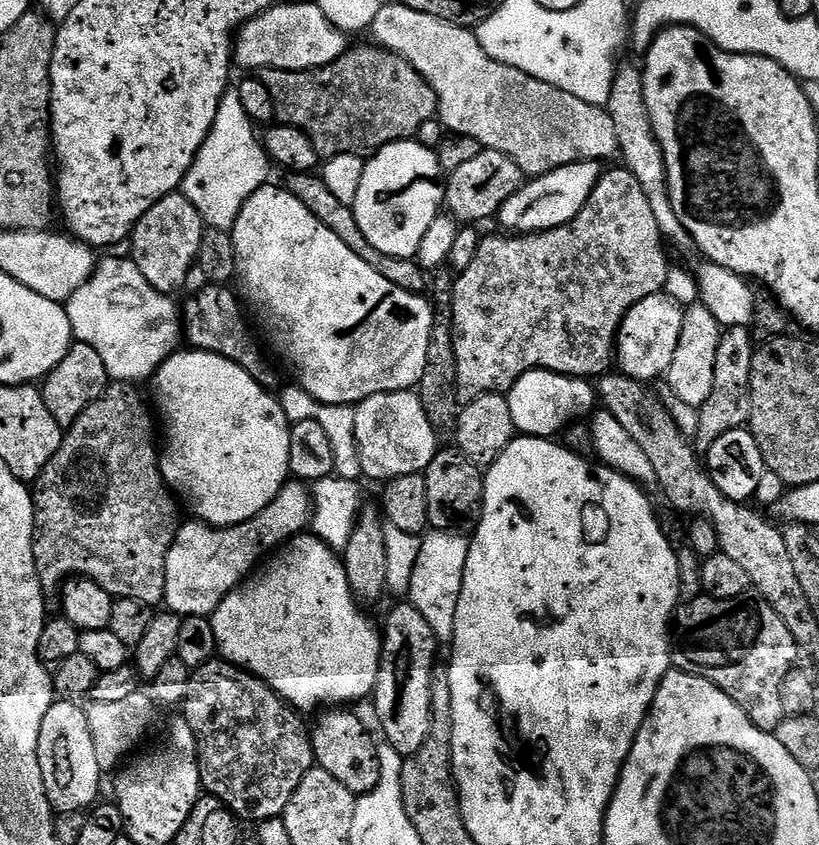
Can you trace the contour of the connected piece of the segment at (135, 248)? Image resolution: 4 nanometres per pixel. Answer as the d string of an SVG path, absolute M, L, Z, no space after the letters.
M182 194L162 198L132 227L130 259L142 270L142 278L165 294L179 293L186 282L186 274L196 267L196 256L202 246L206 225L198 210Z

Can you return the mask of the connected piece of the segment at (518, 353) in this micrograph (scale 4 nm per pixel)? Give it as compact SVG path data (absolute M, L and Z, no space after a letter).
M617 166L603 173L600 181L594 186L590 198L578 210L578 214L570 222L545 232L529 232L527 234L499 234L481 239L478 254L474 254L474 262L466 266L466 270L455 277L453 286L453 350L457 362L457 382L459 395L464 398L485 396L491 392L507 394L518 378L522 378L527 371L552 371L554 374L576 377L582 380L599 378L609 371L614 364L616 350L616 331L620 329L622 318L642 298L650 298L655 292L664 292L664 283L668 277L670 261L664 253L666 241L660 235L658 218L654 218L654 210L650 210L650 202L646 193L642 191L642 184L628 169Z

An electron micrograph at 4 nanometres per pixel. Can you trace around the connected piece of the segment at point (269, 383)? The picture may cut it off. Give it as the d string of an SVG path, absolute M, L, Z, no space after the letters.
M209 286L209 287L207 287L207 288L204 288L204 289L201 290L200 292L195 293L195 295L193 295L193 296L191 297L191 299L189 299L189 300L192 300L192 301L190 301L188 305L186 305L186 306L183 305L183 308L182 308L182 336L183 336L183 339L184 339L185 341L187 341L187 343L188 343L188 340L189 340L189 342L192 343L192 344L189 344L189 345L191 345L191 347L192 347L193 349L195 349L195 351L197 351L197 352L213 352L214 354L218 354L218 355L221 356L222 358L226 358L226 359L229 360L230 362L234 362L234 363L237 364L238 366L242 366L243 368L245 368L245 369L248 371L248 373L249 373L252 377L254 377L254 378L257 380L257 382L259 382L259 384L264 385L265 388L267 388L267 389L269 389L269 390L275 389L275 388L277 387L277 384L276 384L276 372L275 372L274 369L268 368L267 362L264 361L264 356L263 356L262 353L260 353L260 348L259 348L258 345L256 345L256 340L255 340L254 337L252 337L252 332L251 332L250 329L248 329L248 324L247 324L247 322L244 321L244 312L245 312L245 309L242 307L241 301L238 299L238 296L237 296L237 300L238 300L238 301L236 301L236 296L235 296L234 293L231 292L230 289L231 289L231 287L228 287L228 286Z

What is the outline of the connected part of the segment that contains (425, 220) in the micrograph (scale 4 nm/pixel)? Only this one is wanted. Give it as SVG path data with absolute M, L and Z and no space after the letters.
M415 139L396 140L378 150L364 165L362 186L358 186L358 198L354 205L358 226L370 246L382 250L382 254L390 254L403 260L415 257L418 246L422 246L422 237L426 235L426 230L430 230L430 222L434 222L434 218L441 215L444 208L444 188L441 184L439 155L433 149L416 143Z

